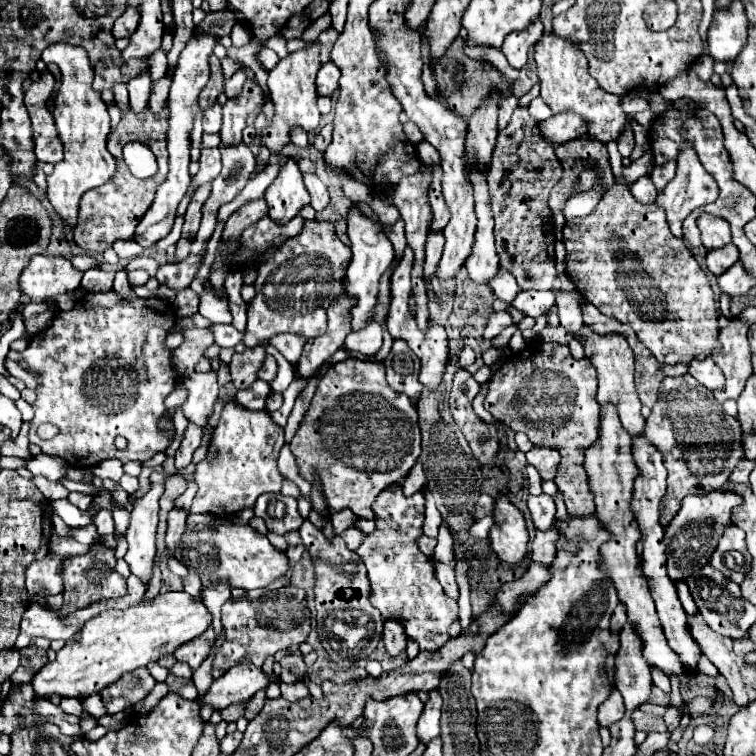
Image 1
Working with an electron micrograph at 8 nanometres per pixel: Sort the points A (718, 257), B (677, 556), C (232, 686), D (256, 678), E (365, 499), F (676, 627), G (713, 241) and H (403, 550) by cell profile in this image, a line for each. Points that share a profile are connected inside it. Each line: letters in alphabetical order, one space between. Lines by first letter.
A
B
C D
E
F
G
H

